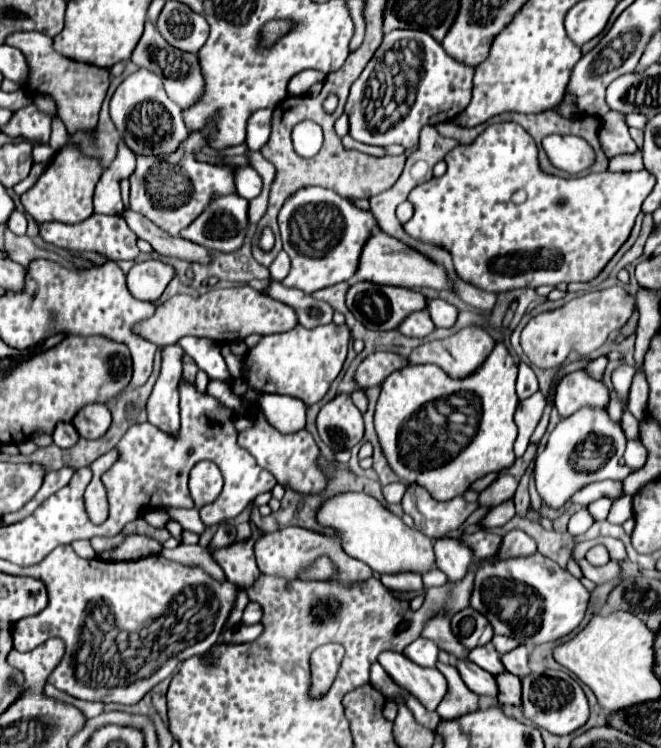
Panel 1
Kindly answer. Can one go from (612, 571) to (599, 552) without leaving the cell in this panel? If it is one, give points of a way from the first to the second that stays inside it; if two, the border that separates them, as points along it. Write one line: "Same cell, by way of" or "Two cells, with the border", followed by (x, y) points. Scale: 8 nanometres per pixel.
Two cells, with the border (585, 558), (587, 559), (587, 561), (589, 561), (589, 563), (592, 563), (596, 566), (607, 564), (610, 560)

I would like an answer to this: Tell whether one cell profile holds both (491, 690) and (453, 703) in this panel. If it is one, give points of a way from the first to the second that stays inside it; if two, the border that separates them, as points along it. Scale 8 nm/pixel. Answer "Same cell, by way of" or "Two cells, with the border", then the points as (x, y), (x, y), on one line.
Two cells, with the border (453, 663), (463, 683), (467, 685), (468, 690), (473, 691), (473, 693), (482, 698)

